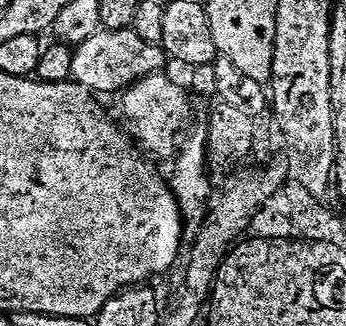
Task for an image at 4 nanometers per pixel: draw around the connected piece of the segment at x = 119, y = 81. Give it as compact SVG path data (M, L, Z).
M128 27L125 29L100 28L89 39L74 46L71 50L73 55L73 67L71 68L70 80L84 85L96 95L102 93L115 93L127 88L134 81L140 81L150 73L158 73L164 68L165 54L159 45L145 43L141 35L137 35Z

